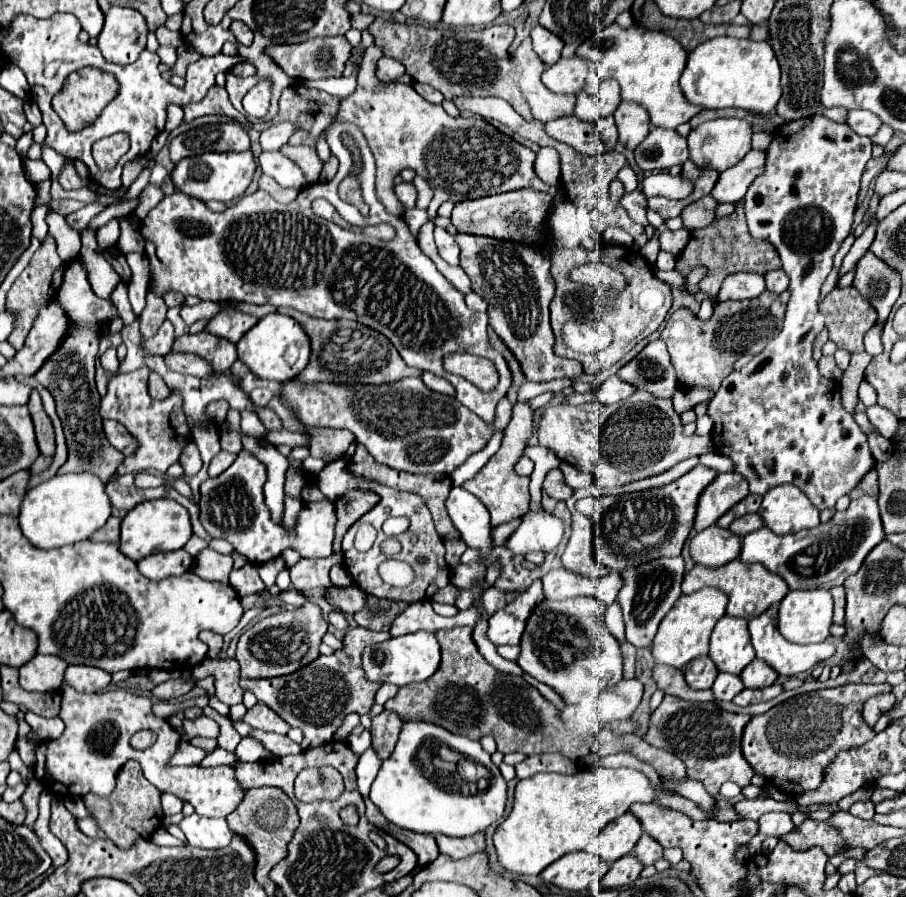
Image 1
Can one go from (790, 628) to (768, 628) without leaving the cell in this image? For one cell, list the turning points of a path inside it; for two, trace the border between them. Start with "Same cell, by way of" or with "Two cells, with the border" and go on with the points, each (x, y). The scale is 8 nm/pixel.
Two cells, with the border (779, 604), (778, 629), (784, 639), (800, 645), (823, 643), (825, 640), (830, 639)

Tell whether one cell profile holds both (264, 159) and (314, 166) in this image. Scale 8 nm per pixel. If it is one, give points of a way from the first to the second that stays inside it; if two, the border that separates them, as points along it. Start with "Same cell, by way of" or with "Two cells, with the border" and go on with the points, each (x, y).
Two cells, with the border (280, 150), (286, 157), (288, 157), (290, 161), (293, 161), (296, 165), (300, 166), (300, 169), (302, 170), (304, 177), (306, 178), (307, 184)

